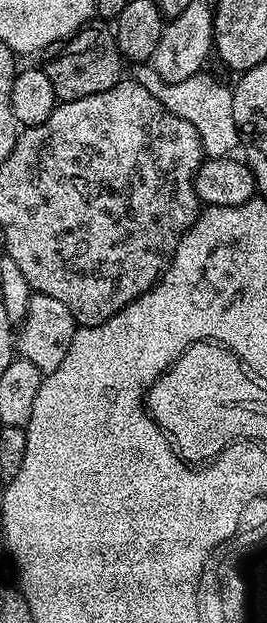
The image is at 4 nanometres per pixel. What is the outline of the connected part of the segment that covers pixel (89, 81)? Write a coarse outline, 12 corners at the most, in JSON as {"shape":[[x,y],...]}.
{"shape":[[78,29],[43,66],[61,102],[115,88],[114,31]]}

